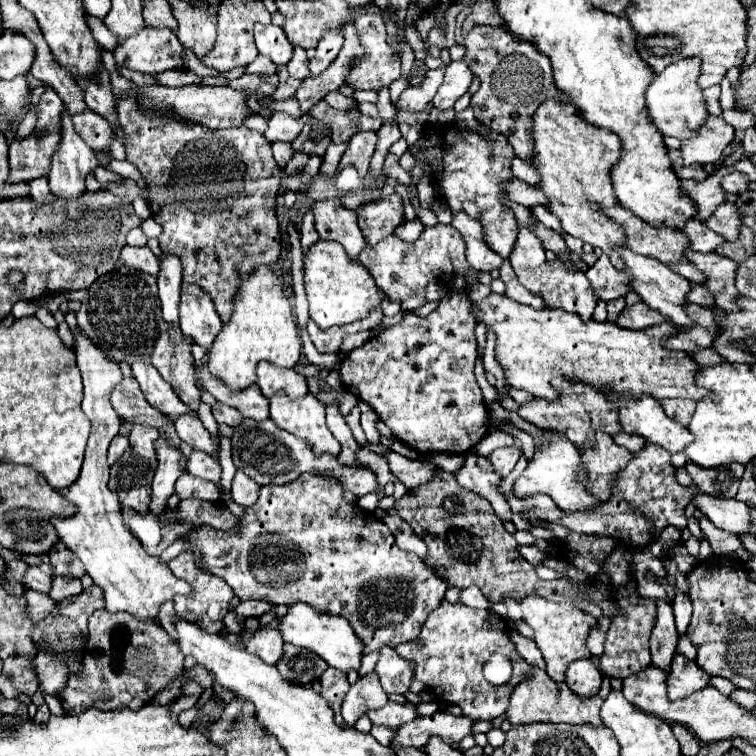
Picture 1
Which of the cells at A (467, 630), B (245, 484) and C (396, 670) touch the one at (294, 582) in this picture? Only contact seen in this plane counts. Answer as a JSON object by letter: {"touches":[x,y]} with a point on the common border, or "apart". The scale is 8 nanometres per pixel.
{"A":{"touches":[421,627]},"B":{"touches":[256,500]},"C":{"touches":[388,647]}}

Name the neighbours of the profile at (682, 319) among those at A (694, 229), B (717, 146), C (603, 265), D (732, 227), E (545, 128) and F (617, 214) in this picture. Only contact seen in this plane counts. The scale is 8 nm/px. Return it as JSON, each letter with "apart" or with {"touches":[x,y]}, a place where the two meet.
{"A":"apart","B":"apart","C":{"touches":[631,276]},"D":"apart","E":{"touches":[621,257]},"F":{"touches":[661,262]}}

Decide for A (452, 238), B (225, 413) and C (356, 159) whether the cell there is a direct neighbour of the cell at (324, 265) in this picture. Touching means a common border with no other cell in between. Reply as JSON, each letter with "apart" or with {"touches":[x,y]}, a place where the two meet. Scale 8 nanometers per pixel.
{"A":{"touches":[372,278]},"B":"apart","C":"apart"}

